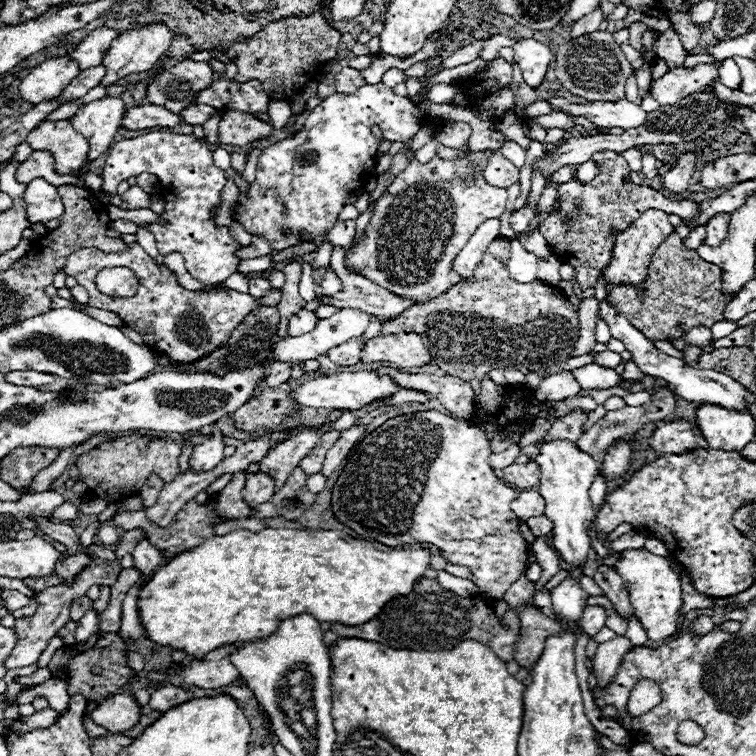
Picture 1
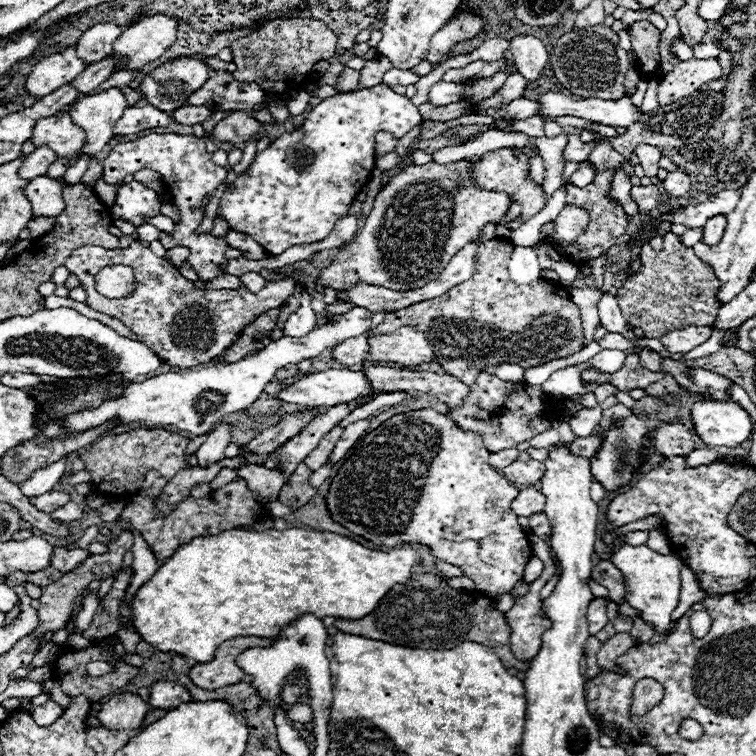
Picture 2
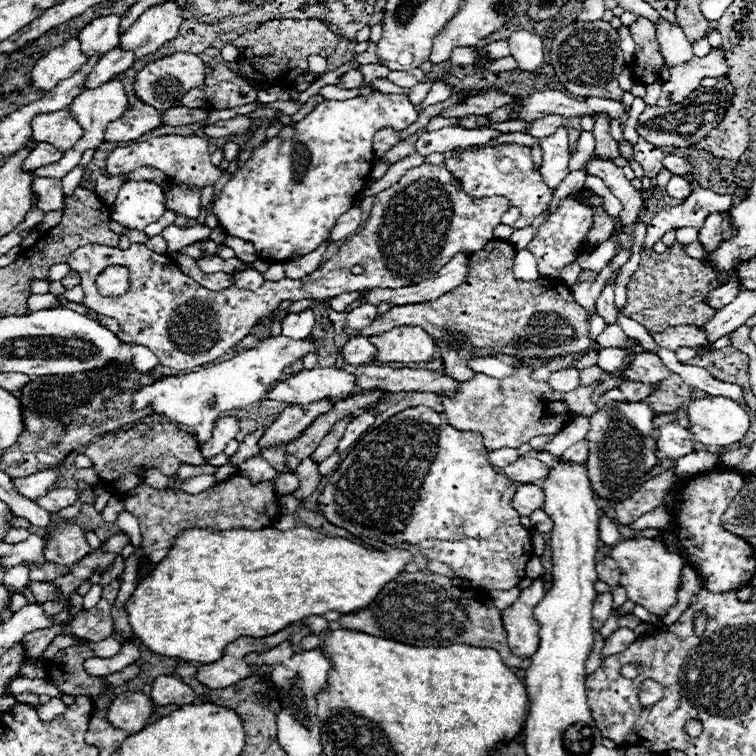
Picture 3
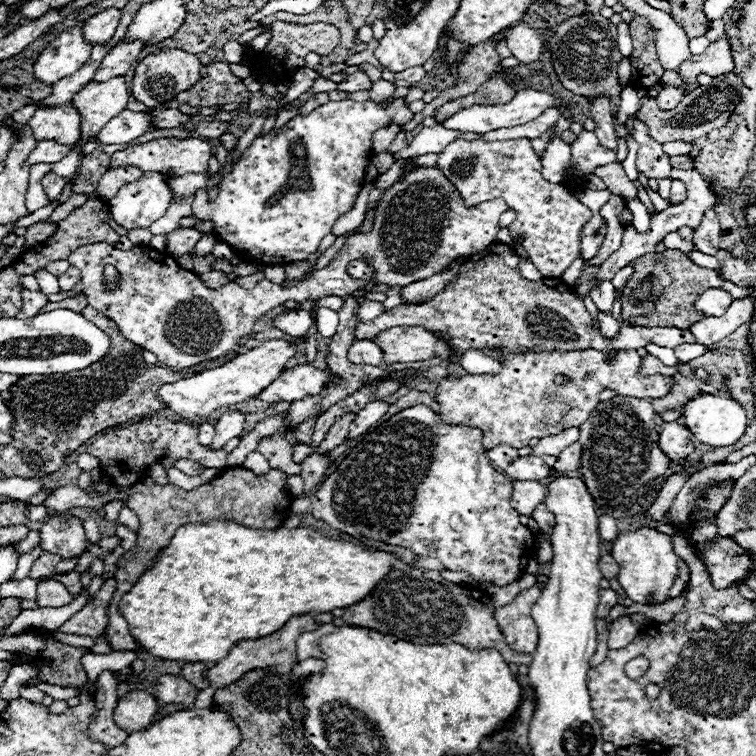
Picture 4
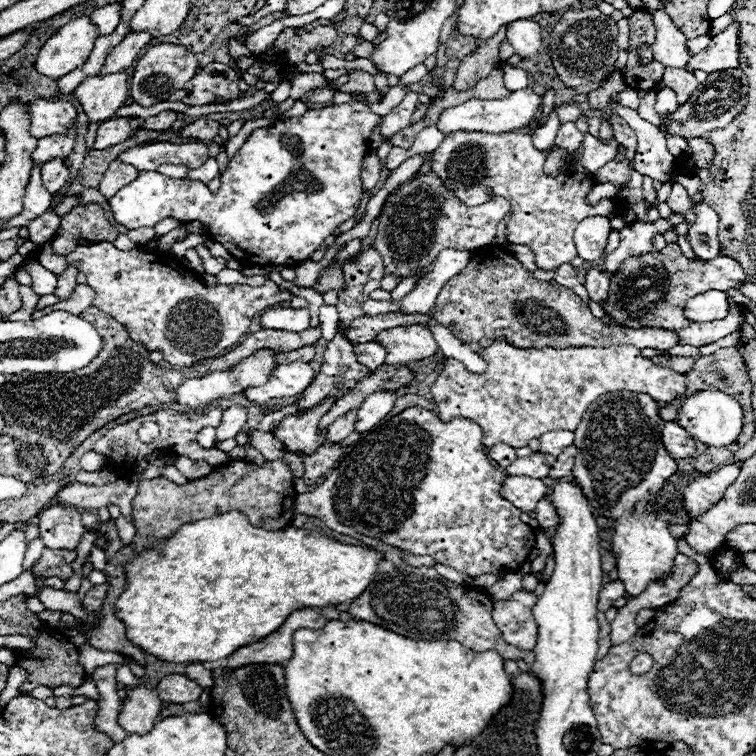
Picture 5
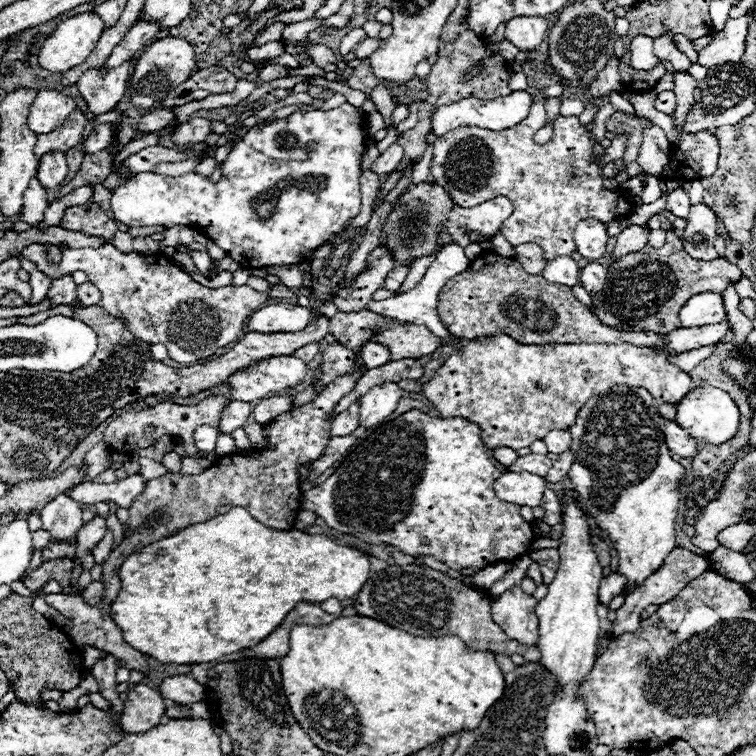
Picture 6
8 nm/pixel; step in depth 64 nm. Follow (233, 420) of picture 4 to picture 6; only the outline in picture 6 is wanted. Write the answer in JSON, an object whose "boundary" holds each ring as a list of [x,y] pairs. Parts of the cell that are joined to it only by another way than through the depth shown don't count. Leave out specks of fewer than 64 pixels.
{"boundary":[[[242,400],[230,402],[230,404],[224,408],[224,412],[222,412],[220,430],[222,430],[224,434],[230,434],[232,430],[242,428],[242,426],[246,424],[250,412],[252,412],[252,406],[250,406],[250,404],[242,404]]]}

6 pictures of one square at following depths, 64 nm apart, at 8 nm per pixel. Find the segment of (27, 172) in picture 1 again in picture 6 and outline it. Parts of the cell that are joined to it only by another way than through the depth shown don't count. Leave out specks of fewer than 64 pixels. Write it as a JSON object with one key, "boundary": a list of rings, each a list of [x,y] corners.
{"boundary":[[[76,108],[64,120],[64,124],[58,126],[54,132],[38,134],[38,142],[36,142],[34,154],[40,158],[42,154],[46,154],[50,150],[62,150],[62,152],[66,152],[66,150],[74,148],[80,142],[86,124],[88,124],[88,118],[86,118],[84,110],[82,108]]]}

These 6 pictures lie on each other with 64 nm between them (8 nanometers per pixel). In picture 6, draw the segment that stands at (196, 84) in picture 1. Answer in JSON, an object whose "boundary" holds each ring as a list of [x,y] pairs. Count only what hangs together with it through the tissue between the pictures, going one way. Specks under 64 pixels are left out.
{"boundary":[[[162,38],[152,42],[142,56],[138,58],[134,72],[128,80],[128,92],[132,98],[132,104],[136,108],[152,108],[154,102],[160,102],[170,88],[176,88],[184,80],[188,80],[196,68],[196,58],[194,58],[194,48],[190,42],[182,38]]]}

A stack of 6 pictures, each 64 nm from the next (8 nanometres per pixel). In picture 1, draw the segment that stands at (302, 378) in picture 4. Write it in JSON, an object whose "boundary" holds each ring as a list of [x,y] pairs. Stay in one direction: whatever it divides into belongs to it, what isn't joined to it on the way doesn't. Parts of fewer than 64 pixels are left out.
{"boundary":[[[362,370],[362,372],[338,372],[338,374],[324,374],[306,380],[302,386],[298,386],[290,398],[296,404],[310,406],[310,408],[326,408],[326,410],[358,410],[374,400],[382,400],[386,396],[392,396],[398,392],[400,386],[396,386],[394,380],[388,376],[376,376],[374,372]]]}

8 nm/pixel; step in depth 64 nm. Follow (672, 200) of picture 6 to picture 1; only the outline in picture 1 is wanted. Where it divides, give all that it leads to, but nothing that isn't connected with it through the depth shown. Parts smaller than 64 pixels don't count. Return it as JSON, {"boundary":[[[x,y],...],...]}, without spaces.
{"boundary":[[[680,154],[678,164],[670,172],[666,172],[662,178],[664,190],[668,190],[670,194],[686,192],[686,188],[690,184],[690,176],[694,172],[694,160],[696,160],[694,154]]]}

